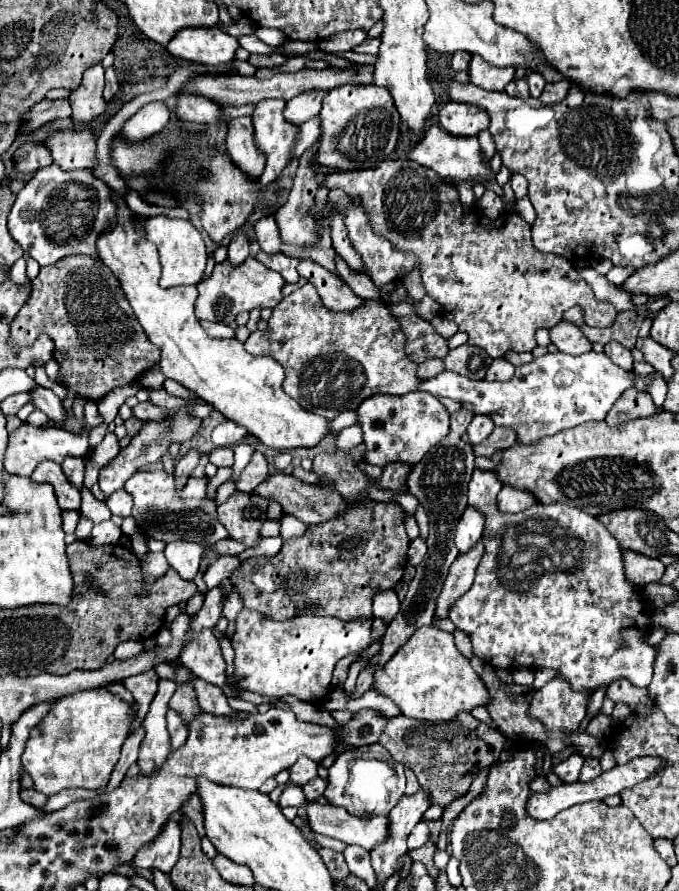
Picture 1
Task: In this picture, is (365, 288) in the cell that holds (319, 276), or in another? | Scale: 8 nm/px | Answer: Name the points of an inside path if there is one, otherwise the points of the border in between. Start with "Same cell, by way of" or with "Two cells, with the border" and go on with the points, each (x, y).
Two cells, with the border (342, 278), (342, 280), (344, 280), (344, 282), (359, 297), (362, 297), (364, 300)

